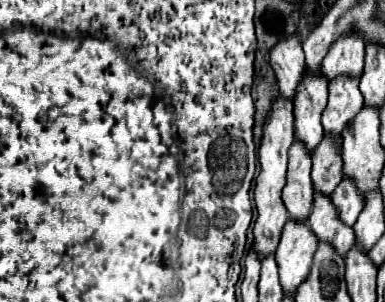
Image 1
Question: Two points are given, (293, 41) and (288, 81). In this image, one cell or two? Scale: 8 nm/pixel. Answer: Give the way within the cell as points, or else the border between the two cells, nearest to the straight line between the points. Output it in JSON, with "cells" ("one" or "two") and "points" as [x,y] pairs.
{"cells":"one","points":[[288,61]]}

